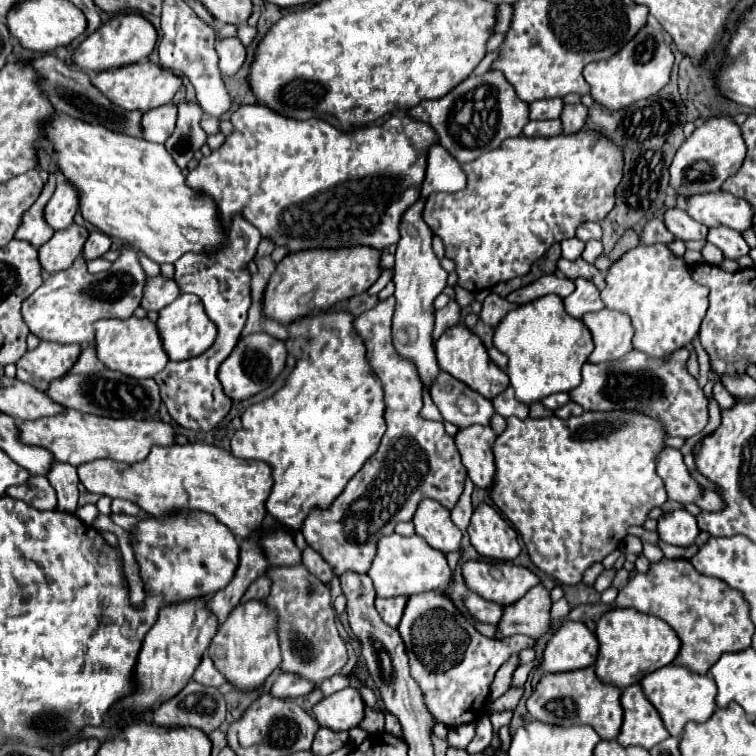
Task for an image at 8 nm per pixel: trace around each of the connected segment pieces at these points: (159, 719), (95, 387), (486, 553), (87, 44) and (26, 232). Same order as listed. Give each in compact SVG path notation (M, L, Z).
M190 680L172 700L152 712L152 722L158 726L194 726L210 734L226 716L226 702L218 688Z
M88 346L82 350L80 360L74 364L74 368L56 382L50 384L46 392L56 404L62 404L66 408L74 408L78 412L96 414L96 416L110 416L110 418L134 418L134 420L150 420L158 414L162 398L156 382L152 378L140 380L140 384L124 376L120 372L112 372L106 366L100 364L96 358L94 346Z
M480 504L468 526L470 542L484 558L510 562L520 554L520 542L516 530L488 504Z
M116 14L104 26L100 26L96 34L86 36L78 44L78 48L72 52L72 62L82 70L92 70L92 72L136 64L148 58L148 54L156 46L156 40L158 40L158 34L154 26L140 14Z
M58 172L50 174L40 198L24 212L24 218L22 218L16 234L14 234L16 240L26 240L34 248L40 248L44 242L48 242L52 238L54 230L44 220L44 206L50 200L50 196L52 196L52 192L56 188L56 176L60 176L60 174Z

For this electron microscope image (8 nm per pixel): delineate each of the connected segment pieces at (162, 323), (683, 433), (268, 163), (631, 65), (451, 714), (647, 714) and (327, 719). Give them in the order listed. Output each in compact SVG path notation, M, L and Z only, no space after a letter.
M180 294L170 306L162 308L160 314L158 314L156 326L158 326L160 338L162 338L164 352L168 354L170 360L176 360L176 362L188 360L188 358L194 358L194 356L202 354L216 340L216 326L206 316L200 298L196 298L194 294Z
M632 350L624 358L616 362L604 362L604 364L590 364L586 362L582 366L582 382L574 390L570 390L570 398L580 404L584 410L600 410L600 412L612 412L612 410L628 410L628 412L638 412L638 414L648 414L658 418L662 424L666 436L680 436L680 438L690 438L698 432L704 430L708 424L708 398L704 390L698 386L696 378L688 374L686 370L686 360L688 360L688 350L676 350L668 362L660 362L658 358L648 358L644 352Z
M254 104L254 106L240 106L232 118L230 118L234 132L230 136L226 136L224 144L214 150L210 156L204 156L198 162L198 168L190 170L186 176L186 182L190 188L196 188L200 194L210 196L216 206L218 206L218 218L222 220L224 226L230 226L232 216L240 214L242 218L248 218L248 222L252 222L252 226L256 226L260 230L262 238L270 238L274 242L274 246L284 246L290 254L292 252L300 252L300 250L318 250L318 248L354 248L354 246L368 246L374 250L386 250L388 246L396 244L400 234L398 234L398 224L402 214L406 212L408 206L412 206L418 198L420 198L420 186L424 180L424 170L426 170L426 154L428 148L432 144L438 142L436 132L424 124L424 122L416 122L412 118L408 118L408 114L400 112L400 114L392 114L390 120L386 120L382 126L366 126L366 128L358 128L352 132L340 132L336 130L332 124L320 120L320 118L310 118L310 120L292 120L292 118L284 118L280 114L276 114L274 110Z
M648 22L618 54L604 62L592 62L584 68L584 80L590 84L590 96L596 104L608 110L622 110L632 102L644 100L656 94L670 80L674 66L674 54L666 44L664 32L656 22Z
M442 592L408 598L398 632L404 638L412 676L424 690L428 710L434 714L436 722L442 722L448 728L480 720L496 670L512 654L534 646L534 638L528 636L508 636L504 640L482 636L476 632L472 620Z
M640 684L624 688L620 702L624 708L624 722L618 734L618 742L622 746L642 746L650 750L670 736L662 726L660 714L644 696Z
M344 688L322 702L318 702L312 710L314 718L320 726L326 726L330 730L350 730L360 724L364 718L364 700L356 688Z

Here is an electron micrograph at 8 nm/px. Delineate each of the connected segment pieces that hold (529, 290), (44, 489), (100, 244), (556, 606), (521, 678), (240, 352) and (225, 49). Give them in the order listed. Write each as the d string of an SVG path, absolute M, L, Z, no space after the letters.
M548 274L548 276L534 280L532 284L524 286L524 288L514 290L512 294L508 294L508 300L520 306L520 304L528 304L540 296L546 296L546 294L556 294L560 298L566 298L572 292L574 292L574 282L570 278L564 278L558 274Z
M30 476L28 482L8 488L6 494L10 498L26 502L28 506L32 506L36 510L54 510L56 508L56 492L48 484L48 480L44 480L44 476Z
M92 232L90 238L88 238L88 242L86 242L86 246L84 246L82 258L84 260L94 260L98 256L104 256L110 250L110 244L112 244L112 240L106 234Z
M562 598L562 600L558 600L558 602L552 604L552 608L550 608L550 618L556 622L556 620L560 620L562 616L566 616L568 612L570 612L570 604Z
M538 662L522 664L522 666L520 666L520 668L514 672L514 680L512 680L512 686L524 686L524 682L526 682L526 678L528 678L528 674L530 674L530 670L532 670L534 666L538 666Z
M256 332L250 336L242 336L240 342L236 344L236 348L232 350L232 354L222 362L222 366L218 368L218 378L224 386L224 392L232 398L232 400L248 400L252 396L256 396L258 392L266 390L276 376L284 370L286 366L286 346L282 340L266 334L266 332Z
M222 38L216 42L216 52L220 58L220 72L232 76L246 60L246 48L238 38Z

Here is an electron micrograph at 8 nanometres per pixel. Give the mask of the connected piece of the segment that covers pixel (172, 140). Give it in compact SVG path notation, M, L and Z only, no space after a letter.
M194 102L178 106L178 122L174 134L166 142L166 150L172 154L174 162L180 168L186 168L194 152L206 142L206 132L200 126L202 108Z

